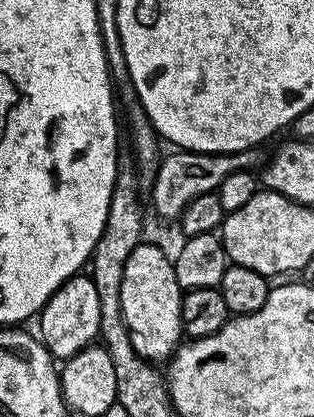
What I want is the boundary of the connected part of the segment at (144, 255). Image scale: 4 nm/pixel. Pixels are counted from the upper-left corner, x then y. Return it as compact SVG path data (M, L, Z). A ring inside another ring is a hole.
M138 245L124 264L123 282L119 290L119 308L122 319L130 333L130 343L137 357L145 358L151 364L165 363L183 341L182 295L184 291L176 280L176 272L171 255L166 255L158 246Z

